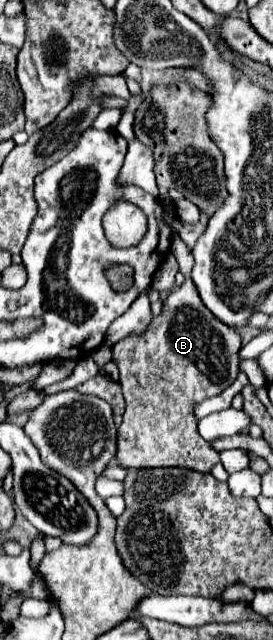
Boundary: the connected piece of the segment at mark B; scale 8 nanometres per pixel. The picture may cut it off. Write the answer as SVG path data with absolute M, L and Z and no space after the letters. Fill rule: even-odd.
M180 237L172 241L171 250L177 263L179 263L179 271L185 275L183 285L173 287L173 289L169 291L167 299L163 301L163 311L161 311L161 315L157 315L157 317L153 319L153 325L149 325L149 329L147 329L141 337L129 337L129 341L119 341L117 345L113 345L113 361L115 361L117 367L119 367L119 375L121 375L119 383L123 385L123 395L125 395L125 401L127 401L127 409L125 409L125 413L123 413L123 423L121 423L121 427L119 427L117 457L115 457L115 459L117 459L119 465L123 465L123 467L127 467L127 469L141 469L141 467L185 467L185 469L193 469L193 471L199 471L199 473L211 473L213 465L219 461L219 453L215 453L215 451L211 449L211 445L199 435L199 431L197 431L197 419L193 417L191 407L195 405L195 401L203 401L203 399L207 399L207 397L213 397L213 395L221 393L227 385L233 383L233 379L237 377L237 363L239 363L237 351L239 351L239 347L241 347L241 339L239 339L239 333L237 333L235 329L225 329L225 323L217 321L217 319L213 317L213 313L209 313L209 309L205 309L205 305L201 305L201 297L199 297L199 293L197 293L197 287L194 285L193 281L191 281L191 277L189 277L189 273L191 273L191 269L193 269L194 259L191 251L188 250L186 244Z

